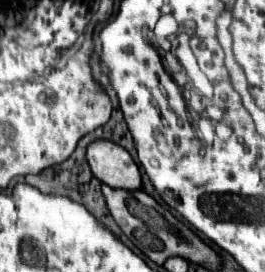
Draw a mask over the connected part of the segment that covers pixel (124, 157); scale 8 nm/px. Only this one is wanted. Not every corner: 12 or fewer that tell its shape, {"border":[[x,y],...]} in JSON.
{"border":[[107,140],[87,148],[91,172],[111,188],[141,190],[131,154]]}

